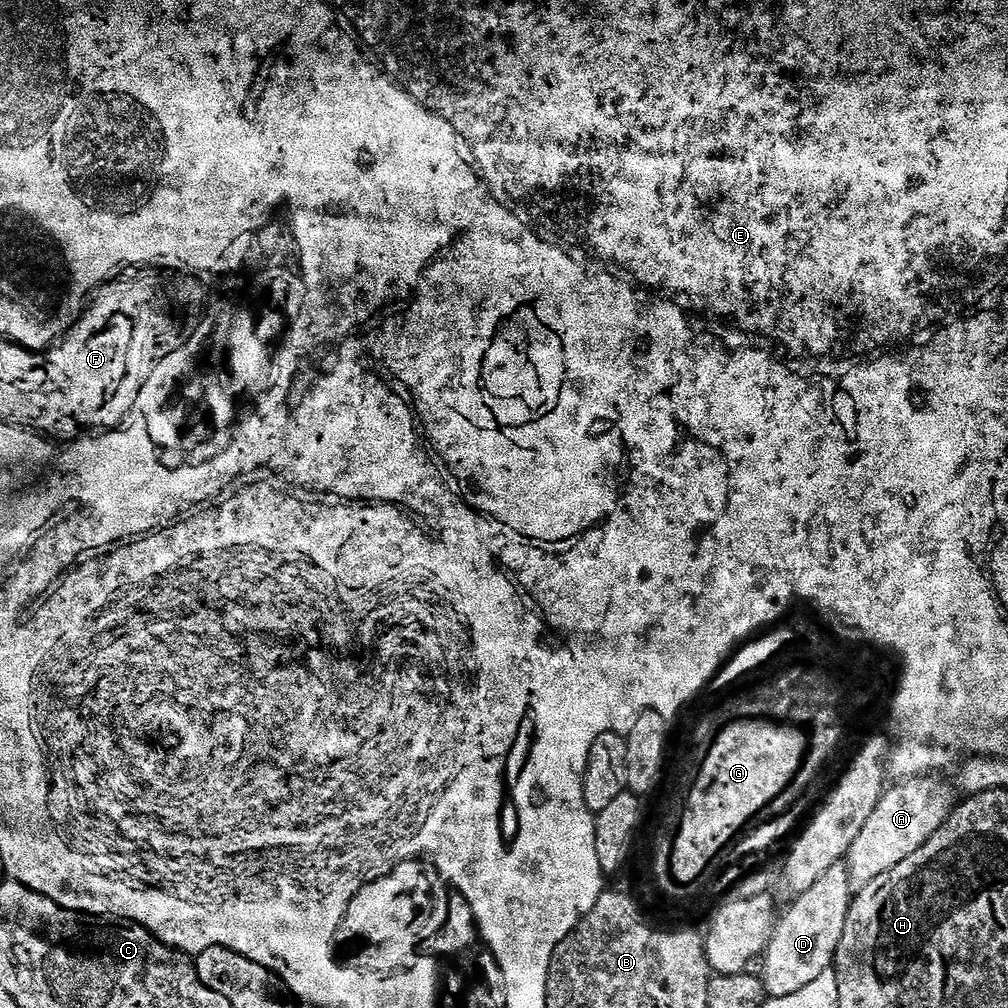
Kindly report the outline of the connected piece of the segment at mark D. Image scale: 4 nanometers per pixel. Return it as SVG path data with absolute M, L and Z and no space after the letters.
M843 861L830 866L826 874L810 886L810 890L793 899L788 912L777 921L765 952L768 963L762 979L765 993L771 999L798 993L802 986L808 986L818 975L833 967L851 901L851 881Z

